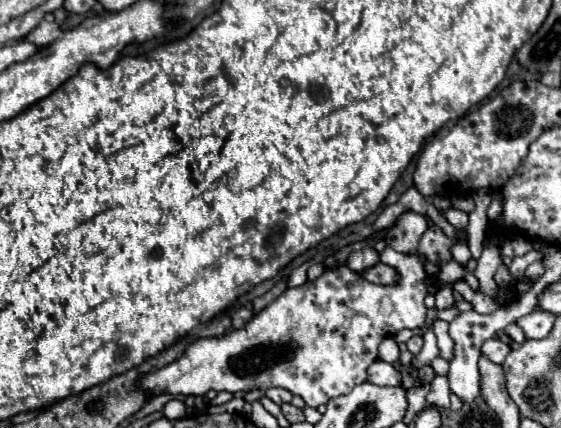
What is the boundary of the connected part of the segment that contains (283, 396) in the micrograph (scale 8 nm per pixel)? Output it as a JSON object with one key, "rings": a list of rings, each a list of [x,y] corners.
{"rings":[[[280,387],[269,388],[266,391],[265,396],[270,398],[273,402],[276,402],[278,405],[290,403],[290,400],[292,400],[292,392]]]}

